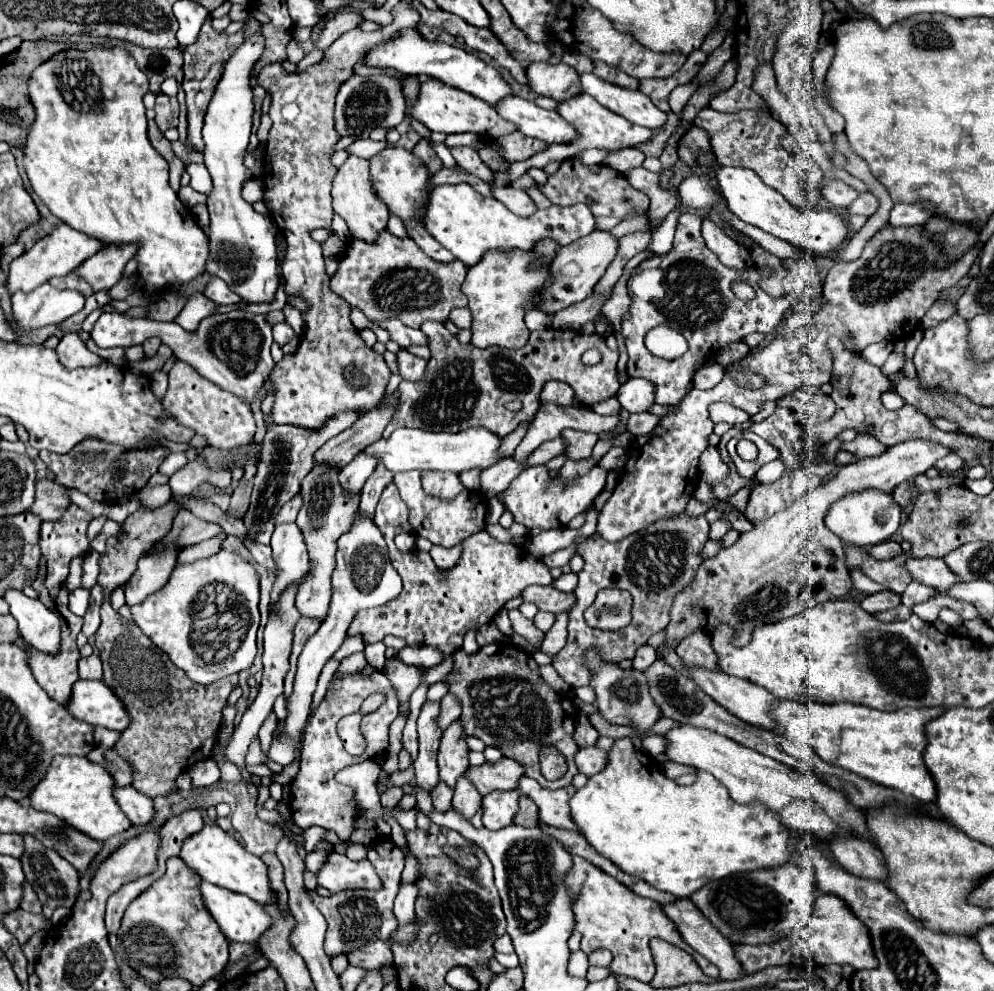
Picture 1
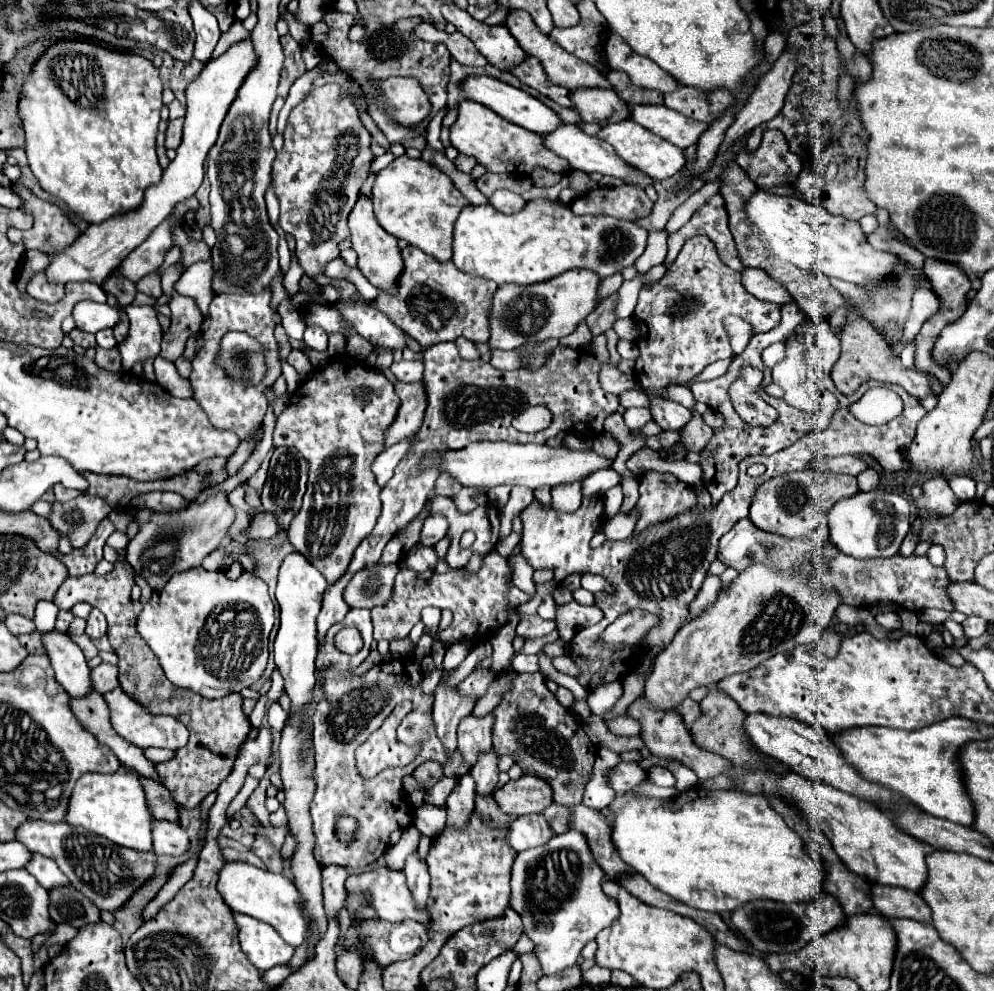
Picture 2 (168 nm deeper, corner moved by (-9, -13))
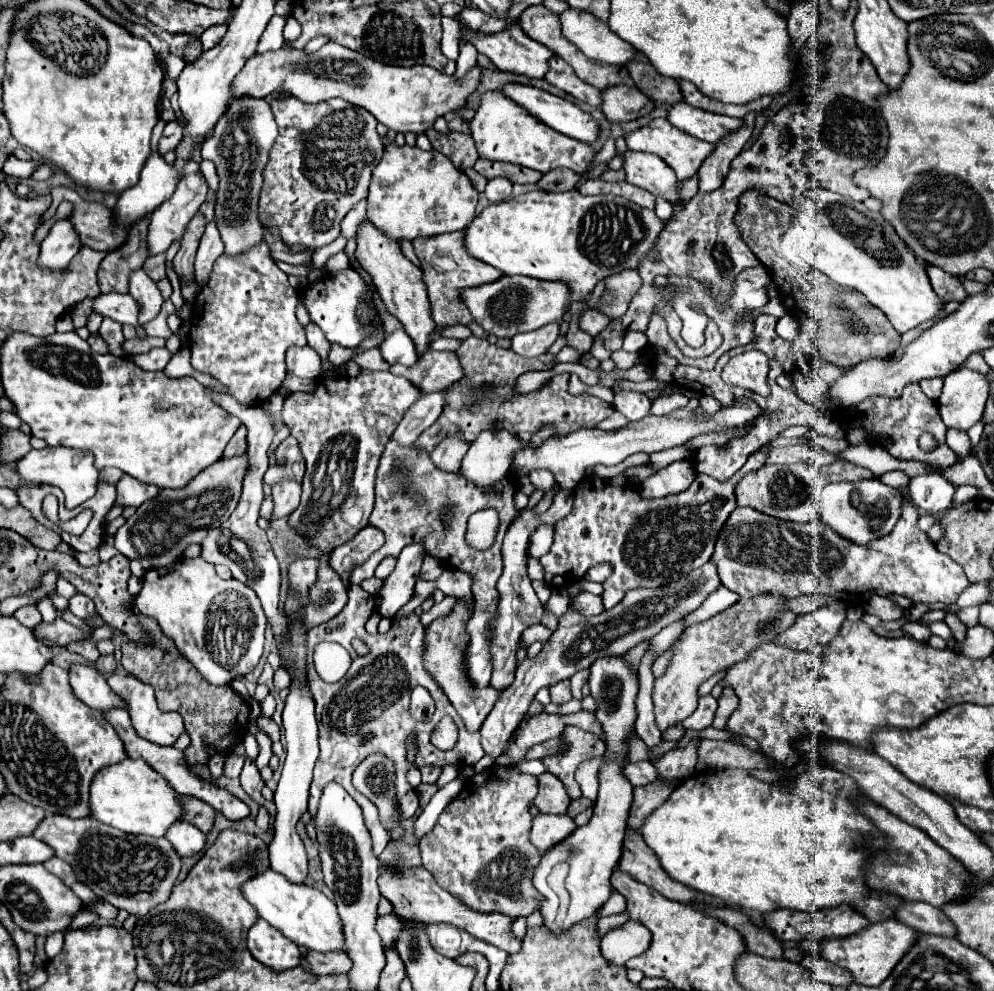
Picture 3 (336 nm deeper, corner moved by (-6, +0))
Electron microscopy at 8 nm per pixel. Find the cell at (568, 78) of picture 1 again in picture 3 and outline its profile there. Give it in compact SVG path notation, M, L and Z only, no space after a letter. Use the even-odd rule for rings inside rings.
M607 86L601 90L601 112L609 122L629 122L647 116L655 104L641 94L637 88L629 86Z

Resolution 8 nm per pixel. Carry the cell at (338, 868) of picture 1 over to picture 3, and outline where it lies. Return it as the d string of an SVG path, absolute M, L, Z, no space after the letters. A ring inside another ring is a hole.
M381 866L379 868L379 890L381 896L385 896L391 904L393 910L399 916L413 918L419 922L447 922L455 928L461 928L469 932L471 936L485 940L497 948L503 948L505 952L513 954L519 952L521 942L515 940L511 932L511 918L505 914L483 914L467 908L465 904L459 904L457 898L453 898L449 892L445 892L441 886L435 884L433 876L423 868L423 866Z

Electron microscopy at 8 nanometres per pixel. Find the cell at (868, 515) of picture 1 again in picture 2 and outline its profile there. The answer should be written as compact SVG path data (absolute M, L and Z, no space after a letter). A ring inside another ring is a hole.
M878 487L870 493L858 491L856 495L844 497L836 501L828 515L830 541L856 559L872 559L872 557L892 557L898 553L902 539L910 531L910 501L886 487Z

